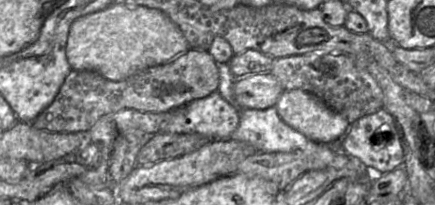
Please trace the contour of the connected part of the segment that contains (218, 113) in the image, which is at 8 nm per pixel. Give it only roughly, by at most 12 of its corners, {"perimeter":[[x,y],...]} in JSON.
{"perimeter":[[218,91],[168,111],[161,132],[230,139],[240,110]]}

